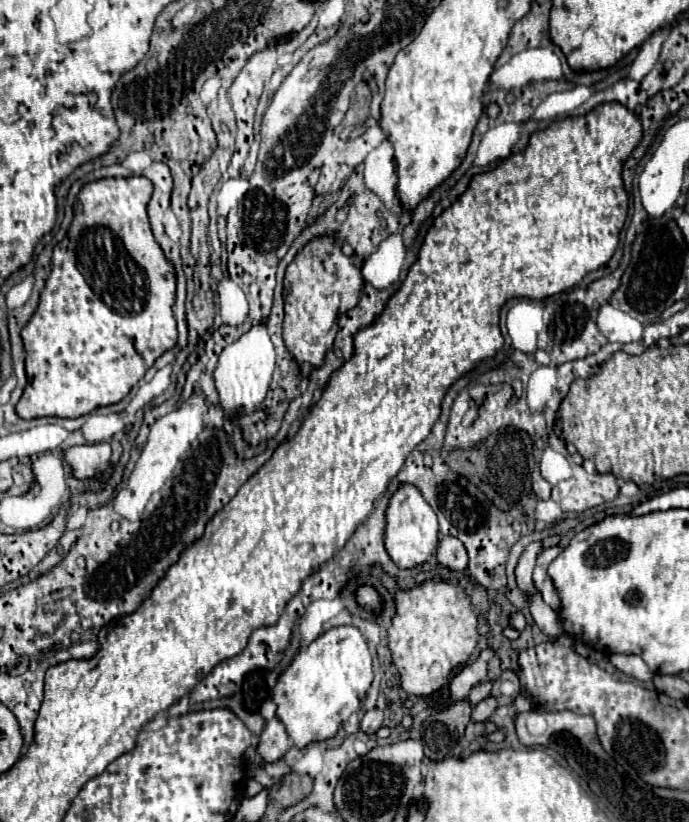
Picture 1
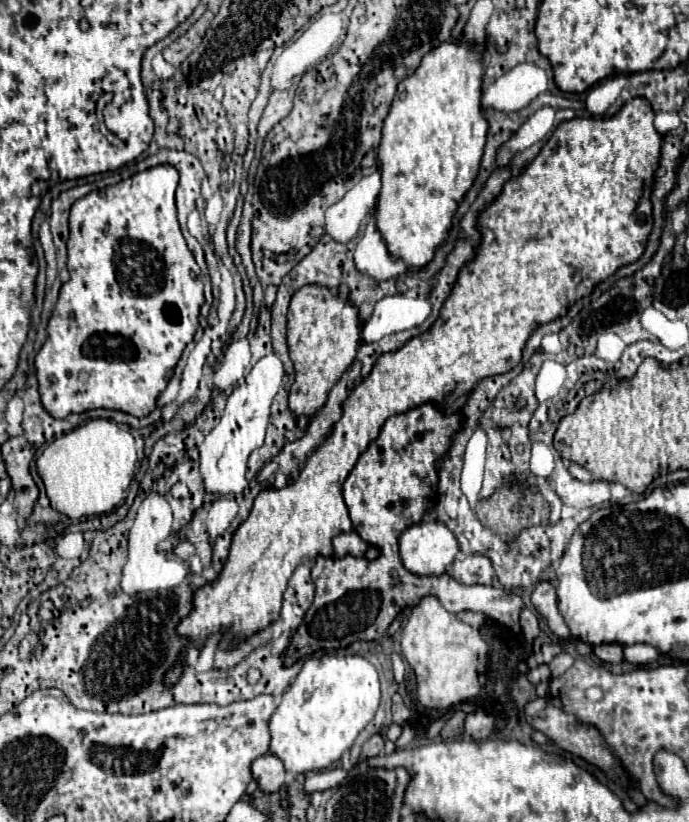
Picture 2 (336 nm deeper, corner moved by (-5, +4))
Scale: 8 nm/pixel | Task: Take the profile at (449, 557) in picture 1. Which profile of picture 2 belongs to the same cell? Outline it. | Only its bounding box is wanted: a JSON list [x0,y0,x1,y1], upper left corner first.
[449,553,495,585]

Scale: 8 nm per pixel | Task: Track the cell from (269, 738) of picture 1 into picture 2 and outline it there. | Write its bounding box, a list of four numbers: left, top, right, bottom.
[253,753,285,793]

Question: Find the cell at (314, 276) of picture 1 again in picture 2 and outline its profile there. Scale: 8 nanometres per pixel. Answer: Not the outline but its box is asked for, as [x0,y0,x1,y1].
[287,285,361,415]

